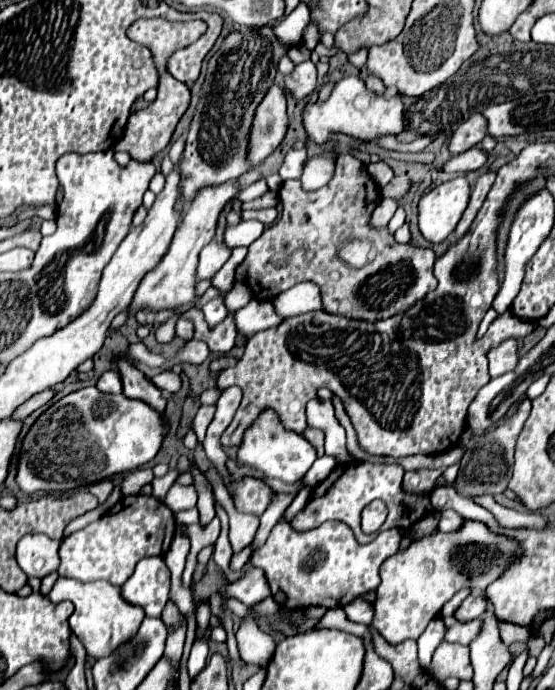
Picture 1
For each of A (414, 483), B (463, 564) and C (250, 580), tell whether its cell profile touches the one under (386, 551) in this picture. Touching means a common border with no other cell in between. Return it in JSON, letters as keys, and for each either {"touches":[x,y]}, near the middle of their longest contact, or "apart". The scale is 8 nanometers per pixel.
{"A":"apart","B":{"touches":[381,568]},"C":{"touches":[263,575]}}

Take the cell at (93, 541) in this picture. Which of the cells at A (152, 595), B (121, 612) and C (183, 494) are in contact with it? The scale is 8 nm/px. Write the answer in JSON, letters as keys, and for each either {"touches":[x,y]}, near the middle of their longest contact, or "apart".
{"A":{"touches":[138,563]},"B":{"touches":[78,580]},"C":{"touches":[168,507]}}

